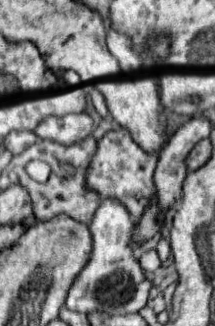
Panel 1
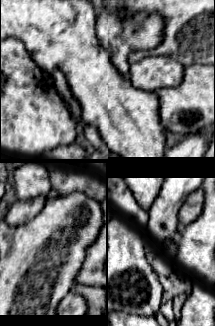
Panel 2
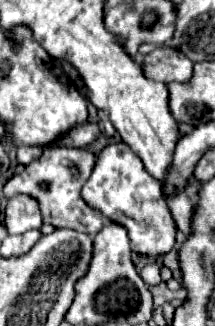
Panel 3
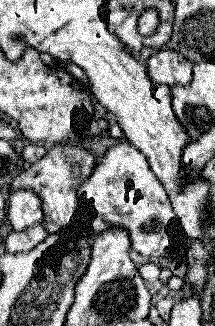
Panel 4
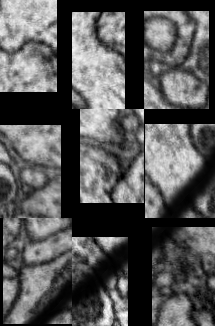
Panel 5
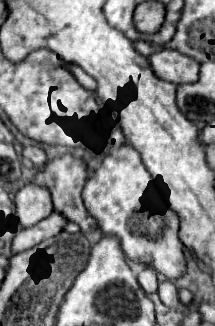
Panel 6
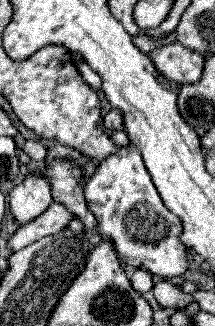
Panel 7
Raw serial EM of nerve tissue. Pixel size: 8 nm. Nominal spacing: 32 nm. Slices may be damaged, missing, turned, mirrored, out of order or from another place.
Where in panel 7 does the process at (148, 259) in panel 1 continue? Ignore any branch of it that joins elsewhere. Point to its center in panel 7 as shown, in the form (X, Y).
(144, 284)

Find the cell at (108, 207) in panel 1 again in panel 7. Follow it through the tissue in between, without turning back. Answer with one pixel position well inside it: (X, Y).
(104, 296)

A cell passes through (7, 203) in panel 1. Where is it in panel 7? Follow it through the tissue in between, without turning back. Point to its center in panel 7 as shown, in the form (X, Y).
(27, 200)

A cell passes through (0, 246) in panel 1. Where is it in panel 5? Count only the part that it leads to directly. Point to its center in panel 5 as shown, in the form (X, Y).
(39, 253)

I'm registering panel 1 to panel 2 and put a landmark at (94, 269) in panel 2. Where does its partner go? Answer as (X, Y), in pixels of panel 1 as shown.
(81, 298)

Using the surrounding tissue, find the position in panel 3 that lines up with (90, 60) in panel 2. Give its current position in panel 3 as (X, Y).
(97, 49)

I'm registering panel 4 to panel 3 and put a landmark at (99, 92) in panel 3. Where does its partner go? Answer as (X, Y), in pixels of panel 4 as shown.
(103, 90)

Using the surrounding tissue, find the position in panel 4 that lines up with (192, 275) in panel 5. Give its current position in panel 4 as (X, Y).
(202, 282)

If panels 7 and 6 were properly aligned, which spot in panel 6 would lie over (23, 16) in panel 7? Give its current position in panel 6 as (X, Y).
(21, 15)

